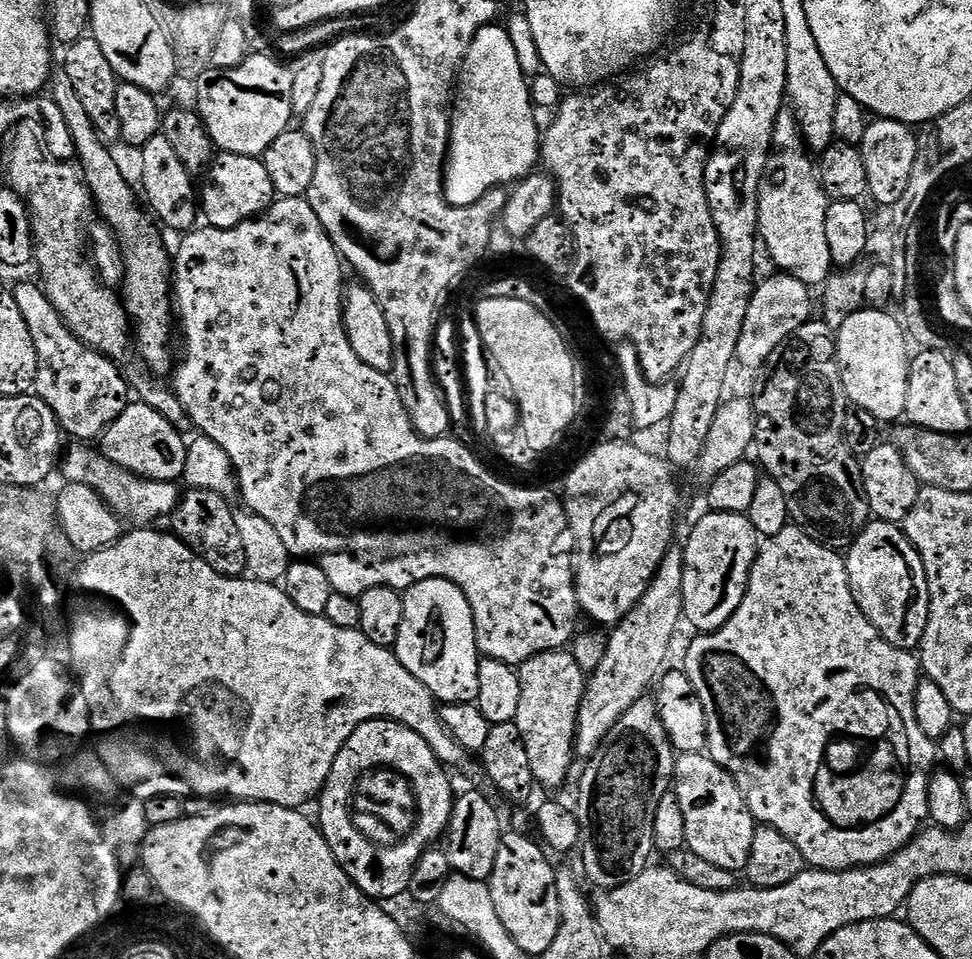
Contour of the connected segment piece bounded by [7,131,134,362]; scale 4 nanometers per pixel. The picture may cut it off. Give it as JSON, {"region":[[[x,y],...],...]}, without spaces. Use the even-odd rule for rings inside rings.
{"region":[[[18,132],[8,152],[7,183],[27,205],[31,216],[34,264],[40,267],[39,283],[68,329],[83,344],[89,344],[109,360],[123,362],[134,352],[134,332],[128,312],[124,309],[123,299],[105,285],[92,264],[86,262],[88,215],[94,212],[92,193],[75,163],[49,158],[37,133],[35,136],[32,132]]]}

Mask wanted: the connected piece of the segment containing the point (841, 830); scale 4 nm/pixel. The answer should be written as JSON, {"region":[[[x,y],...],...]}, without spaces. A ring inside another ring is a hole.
{"region":[[[789,526],[778,534],[767,537],[759,545],[756,560],[752,563],[752,573],[748,579],[748,589],[738,606],[738,610],[734,610],[732,617],[716,632],[700,634],[695,637],[697,640],[689,646],[688,653],[684,656],[682,671],[690,678],[694,690],[698,694],[698,698],[702,698],[702,706],[706,710],[706,722],[708,723],[707,755],[712,757],[712,760],[719,768],[725,768],[732,775],[732,781],[736,783],[738,790],[744,795],[744,801],[749,810],[752,811],[753,818],[760,824],[769,824],[774,830],[786,834],[786,838],[790,838],[790,842],[794,842],[794,846],[798,846],[798,850],[802,850],[802,858],[805,865],[811,866],[813,869],[821,872],[846,872],[850,868],[867,868],[870,864],[880,864],[884,860],[889,860],[894,853],[906,847],[915,838],[917,832],[921,831],[922,825],[928,820],[928,783],[938,764],[938,748],[929,736],[922,734],[922,726],[918,726],[918,718],[914,714],[914,698],[922,679],[919,655],[915,651],[899,648],[890,642],[886,642],[886,638],[882,638],[882,634],[878,634],[878,630],[869,622],[866,614],[862,614],[862,610],[850,590],[848,565],[845,557],[837,549],[820,543],[815,535],[808,533],[807,536],[804,532],[807,531],[803,527]]]}

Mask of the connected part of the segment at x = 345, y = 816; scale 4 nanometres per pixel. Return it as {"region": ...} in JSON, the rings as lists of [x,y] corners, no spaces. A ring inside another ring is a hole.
{"region":[[[368,720],[350,734],[318,797],[318,827],[340,869],[373,901],[385,902],[404,896],[422,854],[445,835],[452,821],[454,791],[445,765],[430,750],[426,738],[397,720]],[[336,792],[356,792],[336,796]],[[358,822],[378,840],[388,840],[394,830],[398,838],[410,838],[400,850],[370,846],[358,832]]]}

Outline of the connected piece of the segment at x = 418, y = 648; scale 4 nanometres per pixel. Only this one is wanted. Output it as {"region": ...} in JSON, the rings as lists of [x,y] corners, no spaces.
{"region":[[[423,580],[403,593],[402,630],[396,639],[396,657],[430,690],[441,705],[470,704],[478,698],[478,670],[480,669],[480,648],[476,644],[476,623],[470,610],[466,594],[449,580]]]}

